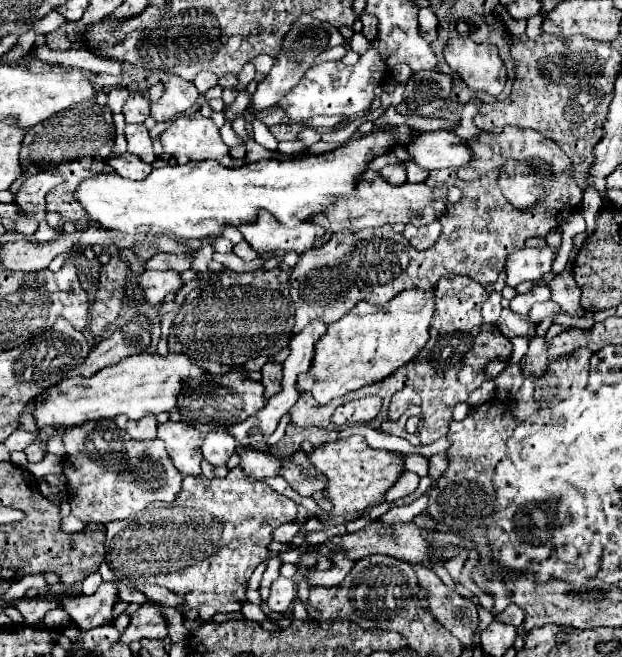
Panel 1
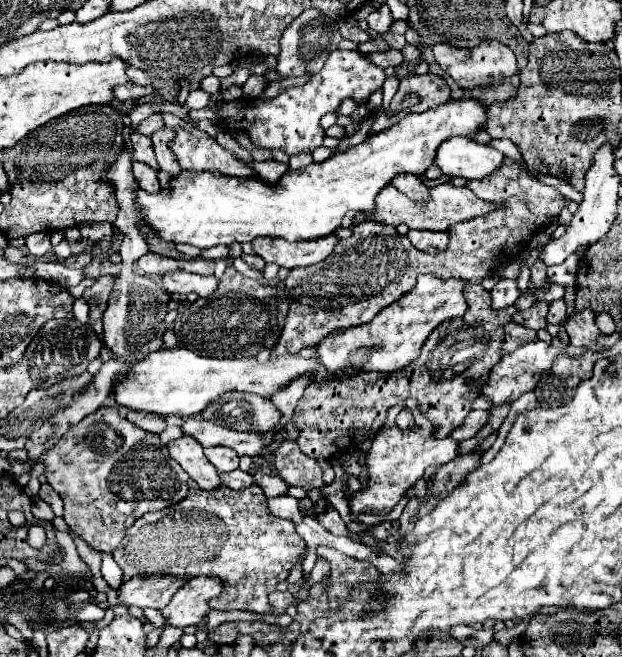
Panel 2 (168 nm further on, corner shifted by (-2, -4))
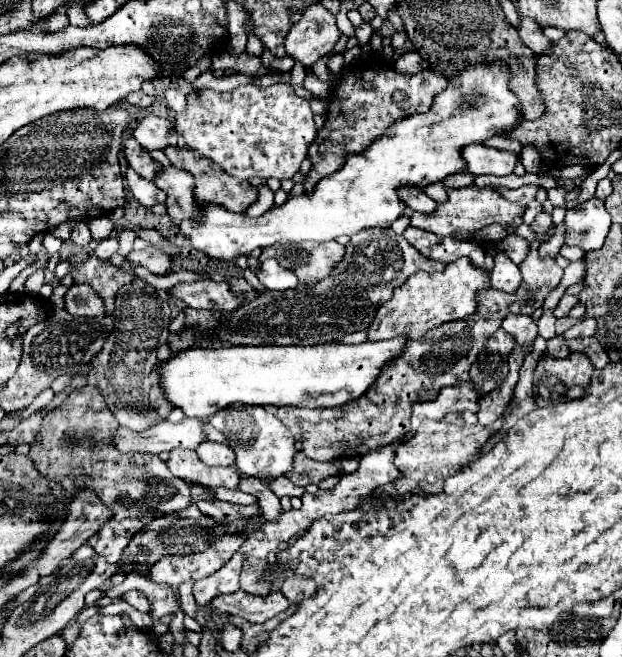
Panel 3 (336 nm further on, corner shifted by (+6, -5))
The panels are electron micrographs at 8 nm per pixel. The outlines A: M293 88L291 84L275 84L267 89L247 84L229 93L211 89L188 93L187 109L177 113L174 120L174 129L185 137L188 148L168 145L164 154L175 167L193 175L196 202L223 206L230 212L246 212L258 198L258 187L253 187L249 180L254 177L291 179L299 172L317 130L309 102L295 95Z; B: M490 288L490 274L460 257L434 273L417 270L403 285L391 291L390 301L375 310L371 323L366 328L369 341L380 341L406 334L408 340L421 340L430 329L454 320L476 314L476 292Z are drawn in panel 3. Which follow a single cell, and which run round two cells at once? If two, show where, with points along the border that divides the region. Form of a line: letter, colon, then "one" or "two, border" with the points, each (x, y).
A: two, border (188, 148), (194, 148), (204, 156), (207, 156), (229, 175), (248, 181)
B: one

